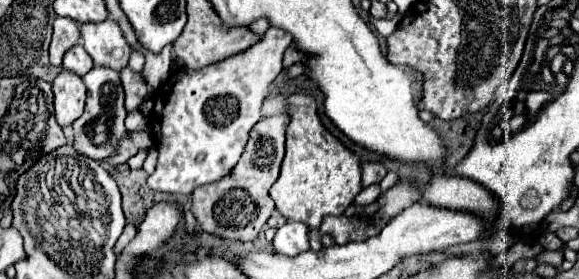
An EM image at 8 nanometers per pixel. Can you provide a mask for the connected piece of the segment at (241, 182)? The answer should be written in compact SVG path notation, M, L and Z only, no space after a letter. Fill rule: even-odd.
M287 112L271 118L261 118L249 132L249 142L237 166L221 180L195 188L191 212L205 232L241 240L251 238L251 234L269 220L271 212L275 210L275 204L269 198L269 188L277 180L279 166L285 156L285 130L289 126L289 120L291 116Z

